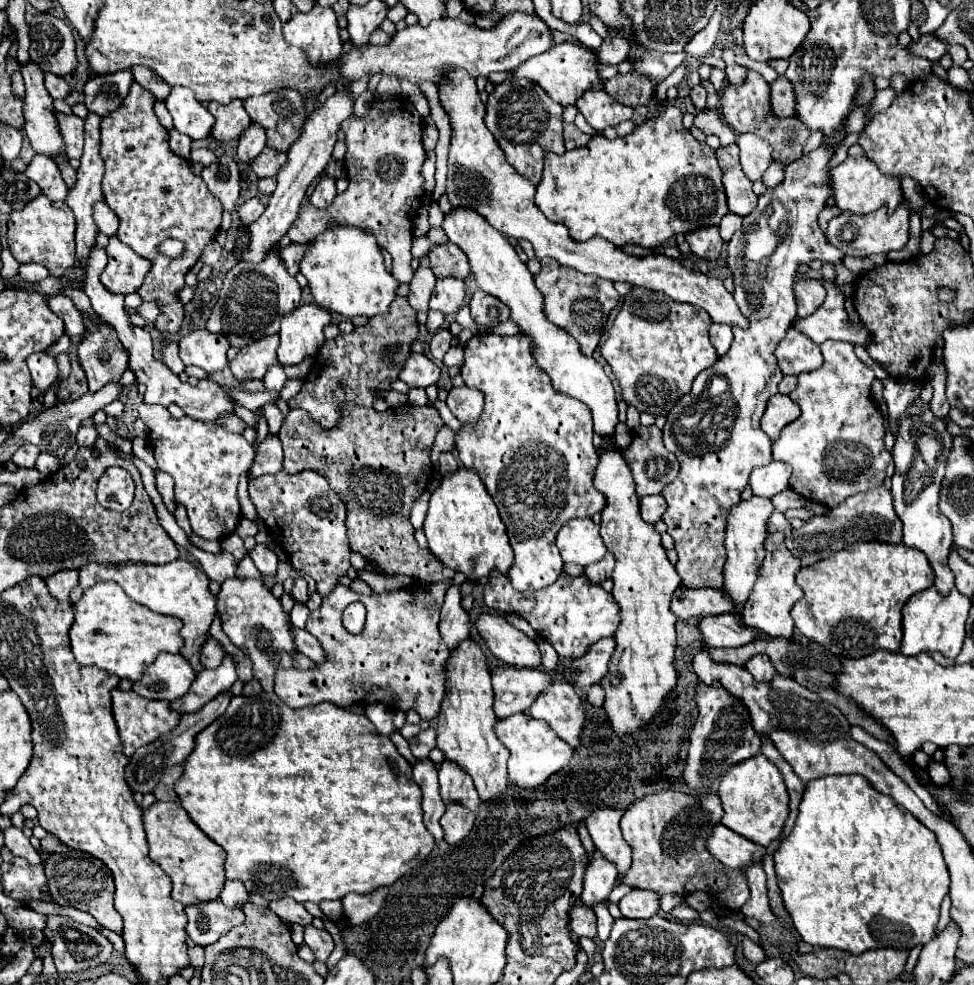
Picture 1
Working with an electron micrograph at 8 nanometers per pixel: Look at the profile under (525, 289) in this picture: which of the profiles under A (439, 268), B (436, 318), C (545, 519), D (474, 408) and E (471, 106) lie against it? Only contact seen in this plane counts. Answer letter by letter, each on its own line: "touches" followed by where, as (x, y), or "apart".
A: touches (465, 255)
B: apart
C: touches (554, 385)
D: apart
E: touches (484, 218)

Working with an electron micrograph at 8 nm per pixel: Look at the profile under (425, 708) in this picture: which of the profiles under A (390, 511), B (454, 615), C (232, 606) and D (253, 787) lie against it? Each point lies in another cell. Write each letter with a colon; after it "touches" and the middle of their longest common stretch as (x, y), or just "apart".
A: touches (441, 580)
B: touches (439, 620)
C: touches (275, 674)
D: touches (307, 705)

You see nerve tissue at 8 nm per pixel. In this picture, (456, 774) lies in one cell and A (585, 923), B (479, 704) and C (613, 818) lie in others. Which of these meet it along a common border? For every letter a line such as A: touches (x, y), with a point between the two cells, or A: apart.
A: apart
B: touches (468, 774)
C: apart

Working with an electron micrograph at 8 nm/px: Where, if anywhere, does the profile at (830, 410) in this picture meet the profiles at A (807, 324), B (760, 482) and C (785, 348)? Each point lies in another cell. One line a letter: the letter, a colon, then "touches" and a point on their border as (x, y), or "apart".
A: touches (838, 340)
B: touches (786, 464)
C: touches (818, 367)

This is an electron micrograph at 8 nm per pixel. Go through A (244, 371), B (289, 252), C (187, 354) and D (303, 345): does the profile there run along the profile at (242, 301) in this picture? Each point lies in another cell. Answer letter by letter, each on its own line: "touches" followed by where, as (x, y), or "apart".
A: touches (257, 340)
B: touches (284, 264)
C: touches (218, 333)
D: touches (285, 316)

